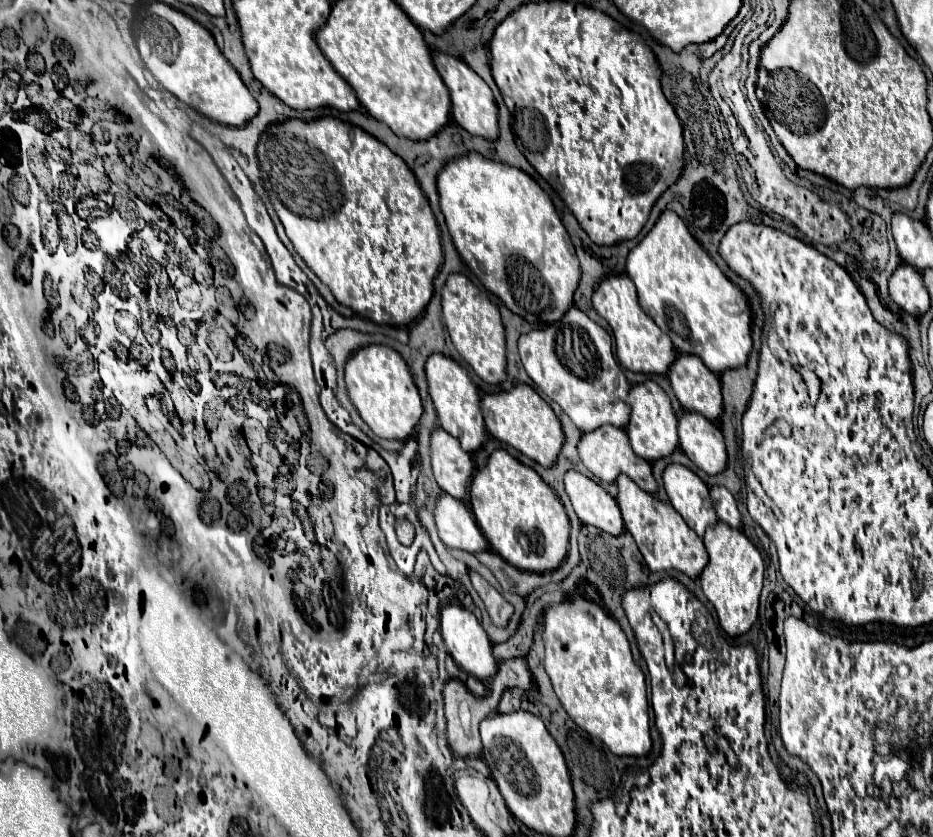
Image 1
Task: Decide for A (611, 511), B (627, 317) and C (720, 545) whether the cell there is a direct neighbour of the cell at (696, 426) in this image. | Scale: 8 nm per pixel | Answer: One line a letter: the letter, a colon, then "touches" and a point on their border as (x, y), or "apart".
A: apart
B: apart
C: apart

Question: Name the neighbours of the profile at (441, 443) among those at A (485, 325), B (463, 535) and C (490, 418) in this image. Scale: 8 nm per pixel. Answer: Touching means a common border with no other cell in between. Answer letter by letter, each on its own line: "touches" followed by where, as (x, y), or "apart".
A: apart
B: touches (453, 496)
C: apart

